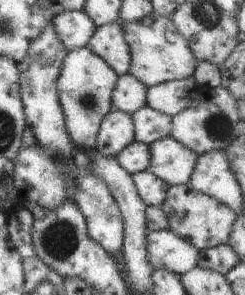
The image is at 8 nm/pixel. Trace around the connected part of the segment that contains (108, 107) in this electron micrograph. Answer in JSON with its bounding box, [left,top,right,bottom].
[58,49,118,149]

